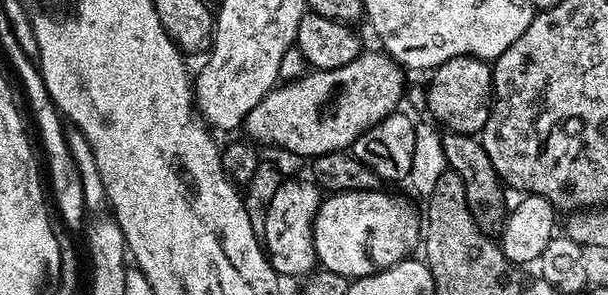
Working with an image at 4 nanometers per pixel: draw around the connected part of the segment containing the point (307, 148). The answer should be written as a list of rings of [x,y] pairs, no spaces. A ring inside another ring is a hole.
[[[362,52],[350,64],[333,70],[312,70],[294,82],[277,85],[254,107],[243,119],[242,126],[248,129],[247,137],[253,143],[277,142],[281,150],[289,150],[301,154],[305,160],[315,160],[318,156],[329,154],[335,150],[347,151],[374,124],[378,124],[387,114],[393,113],[404,94],[405,71],[397,65],[388,53]]]

